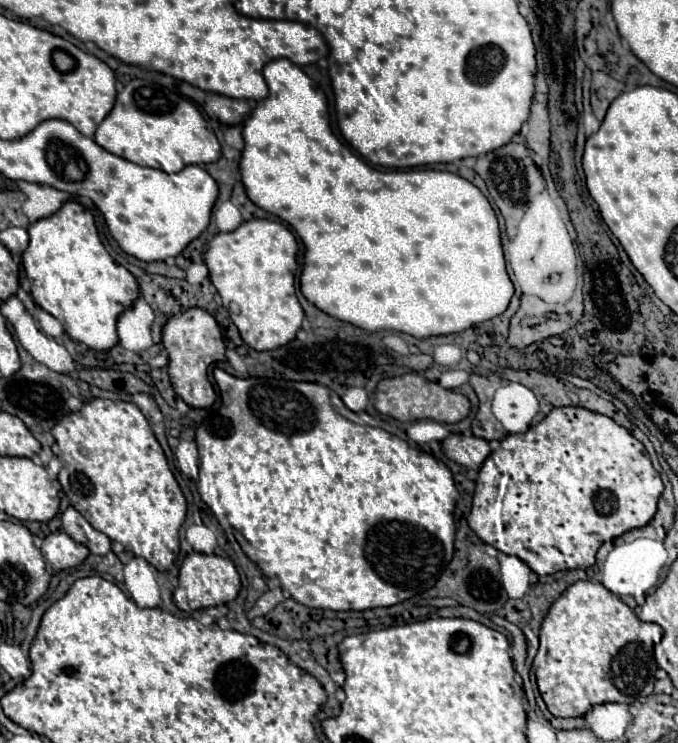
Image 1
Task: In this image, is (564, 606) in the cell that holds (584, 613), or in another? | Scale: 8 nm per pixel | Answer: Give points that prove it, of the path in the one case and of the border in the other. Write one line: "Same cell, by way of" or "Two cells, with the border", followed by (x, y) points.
Same cell, by way of (574, 609)

